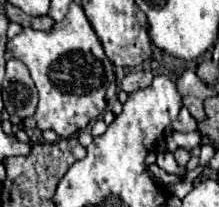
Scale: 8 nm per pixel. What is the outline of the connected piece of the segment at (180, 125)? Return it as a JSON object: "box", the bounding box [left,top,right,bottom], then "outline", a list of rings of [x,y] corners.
{"box":[170,107,197,132],"outline":[[[182,107],[180,109],[180,115],[172,121],[172,125],[170,125],[172,129],[176,129],[178,132],[191,132],[191,131],[197,131],[197,122],[190,113],[188,113],[188,109],[186,107]]]}

